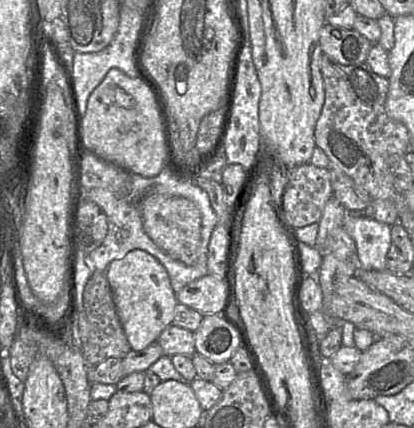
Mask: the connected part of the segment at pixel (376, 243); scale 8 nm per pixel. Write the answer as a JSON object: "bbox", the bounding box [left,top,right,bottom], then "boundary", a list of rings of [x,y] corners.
{"bbox":[343,212,392,271],"boundary":[[[346,212],[343,226],[355,241],[358,264],[366,270],[387,271],[392,226],[364,214]]]}

